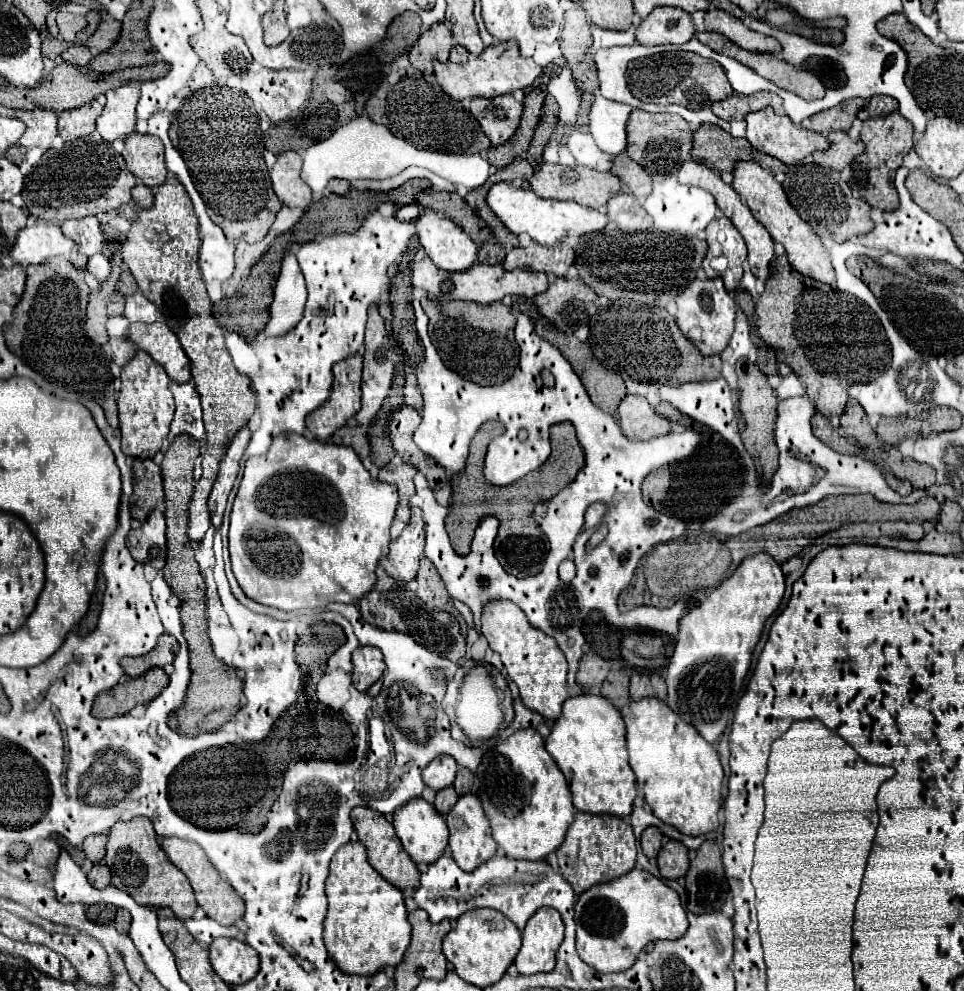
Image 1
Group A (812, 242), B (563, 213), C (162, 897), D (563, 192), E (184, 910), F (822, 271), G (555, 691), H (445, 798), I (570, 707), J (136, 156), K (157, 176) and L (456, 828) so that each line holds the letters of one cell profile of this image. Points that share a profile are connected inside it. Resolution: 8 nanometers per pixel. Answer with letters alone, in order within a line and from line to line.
A F
B
C E
D
G
H
I
J K
L

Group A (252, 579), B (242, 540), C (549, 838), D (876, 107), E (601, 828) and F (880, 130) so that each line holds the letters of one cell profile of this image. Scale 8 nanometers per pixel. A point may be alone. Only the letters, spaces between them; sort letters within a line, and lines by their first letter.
A B
C
D
E
F

